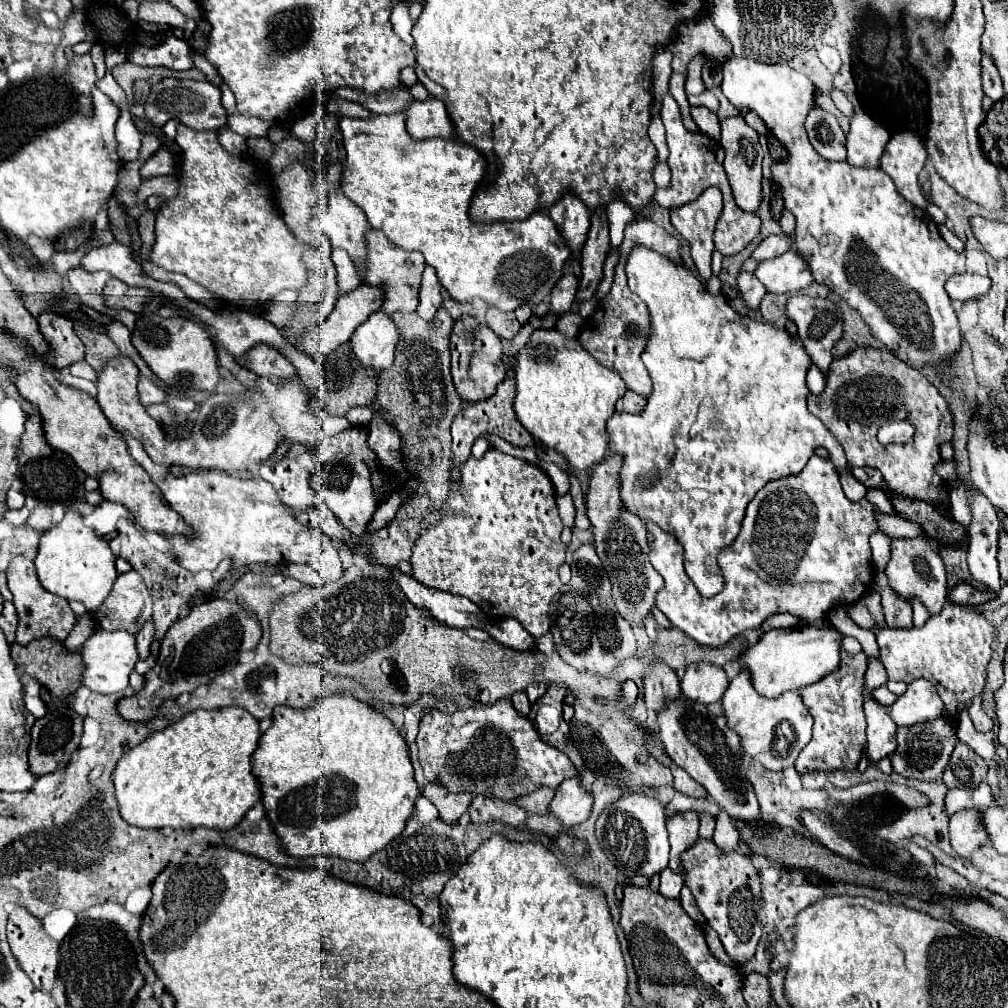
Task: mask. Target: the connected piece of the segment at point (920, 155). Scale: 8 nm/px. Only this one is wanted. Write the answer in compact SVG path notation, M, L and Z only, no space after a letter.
M912 131L894 133L880 159L880 167L892 177L898 193L912 205L926 209L928 201L920 193L918 173L926 163L926 147Z

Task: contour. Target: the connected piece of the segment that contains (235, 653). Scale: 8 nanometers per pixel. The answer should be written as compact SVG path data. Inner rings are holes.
M212 599L192 607L190 615L184 619L176 619L168 629L156 665L150 673L146 673L144 689L134 697L122 699L118 709L122 717L148 721L158 709L158 701L168 699L168 695L178 697L180 693L194 691L198 685L210 683L216 675L228 671L238 663L242 651L254 649L262 637L262 627L254 615L246 611L238 601L228 599Z

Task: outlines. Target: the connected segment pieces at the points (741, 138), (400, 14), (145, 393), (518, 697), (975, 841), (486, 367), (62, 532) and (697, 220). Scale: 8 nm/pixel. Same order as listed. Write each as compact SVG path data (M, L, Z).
M728 117L720 125L722 125L720 143L726 151L724 169L726 169L734 199L744 211L756 211L762 201L762 157L764 157L758 141L758 133L752 127L748 127L742 117Z
M404 1L398 3L398 5L394 7L394 11L392 11L390 21L392 21L394 33L396 33L396 35L406 43L406 45L414 47L414 39L412 39L412 35L410 35L412 19L410 19L410 15L408 15L408 3L404 3Z
M138 377L138 393L140 393L140 401L144 407L152 405L152 403L162 403L166 393L156 385L152 383L148 377Z
M524 691L514 693L514 695L512 695L512 703L514 703L514 707L518 707L518 709L520 709L520 713L522 713L522 715L528 715L528 713L530 713L532 703L528 701L528 695L526 695Z
M962 809L950 817L950 843L958 857L970 857L972 851L980 845L990 841L984 825L982 825L982 811L980 809Z
M462 315L454 323L450 335L450 349L452 349L452 375L454 375L454 385L458 395L464 401L482 401L492 397L496 385L506 377L500 337L490 327L482 325L476 317Z
M68 511L58 525L42 533L34 563L44 589L50 589L50 593L58 593L58 597L68 601L82 601L86 611L96 611L104 603L118 577L114 565L116 555L112 553L108 541L96 535L94 529L86 527L78 511Z
M708 187L694 203L672 209L672 225L690 243L690 251L698 273L704 281L712 277L712 233L722 211L722 193L718 187Z

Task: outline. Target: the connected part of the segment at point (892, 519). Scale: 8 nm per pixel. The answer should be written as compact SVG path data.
M878 513L878 523L880 523L880 531L884 531L886 535L890 535L892 539L922 535L922 527L918 523L908 521L904 517L898 517L898 515Z

